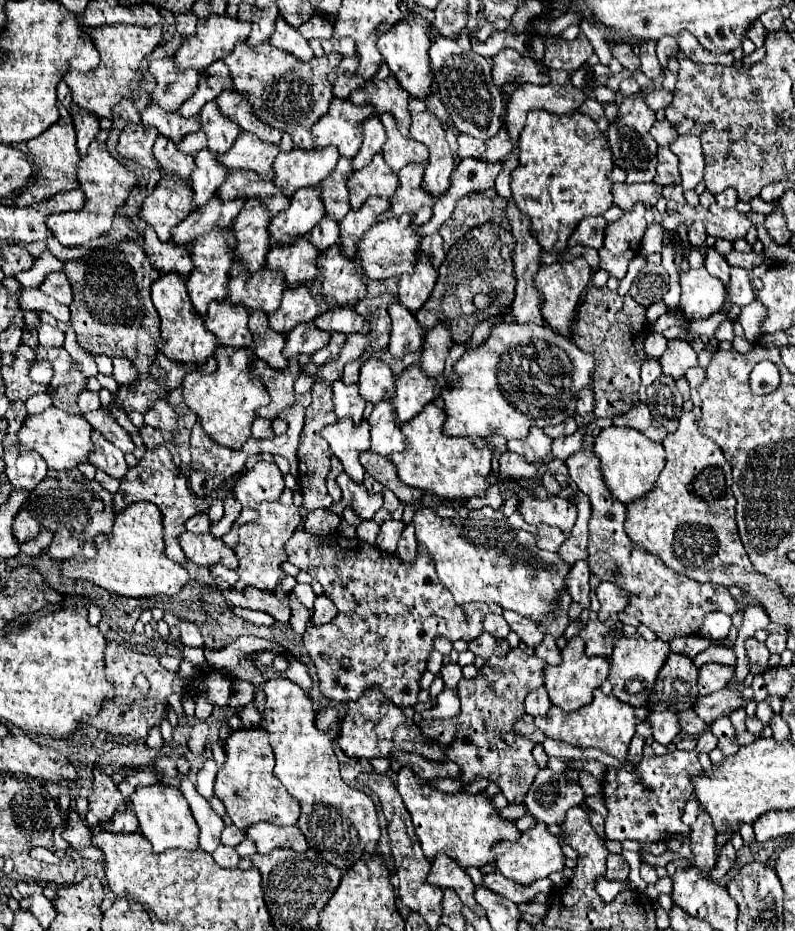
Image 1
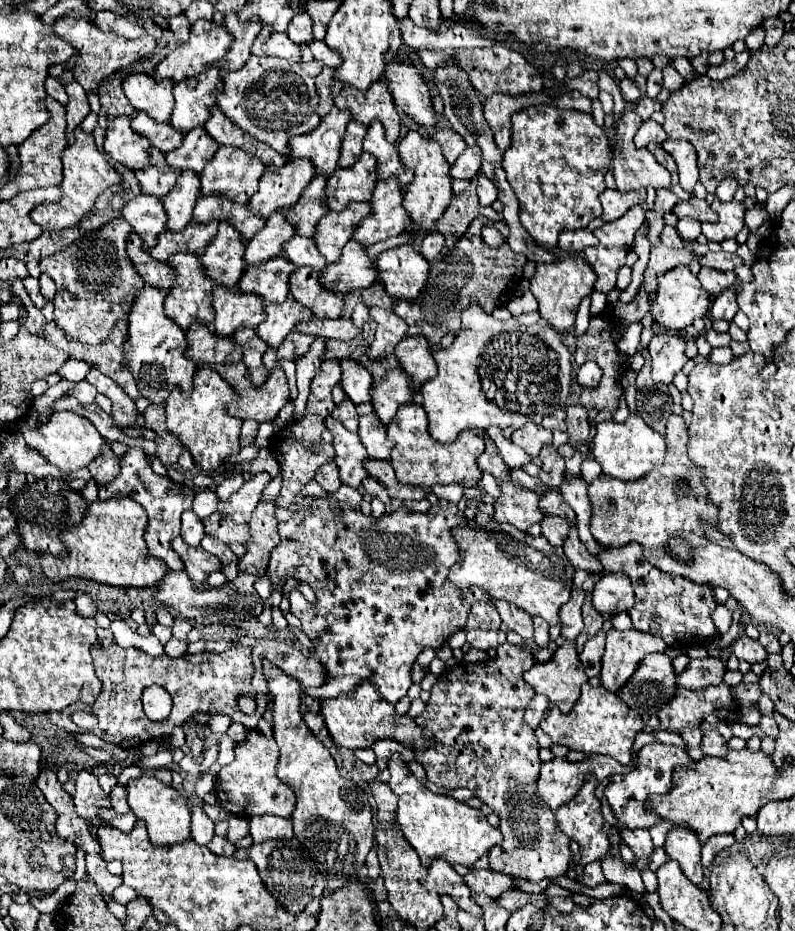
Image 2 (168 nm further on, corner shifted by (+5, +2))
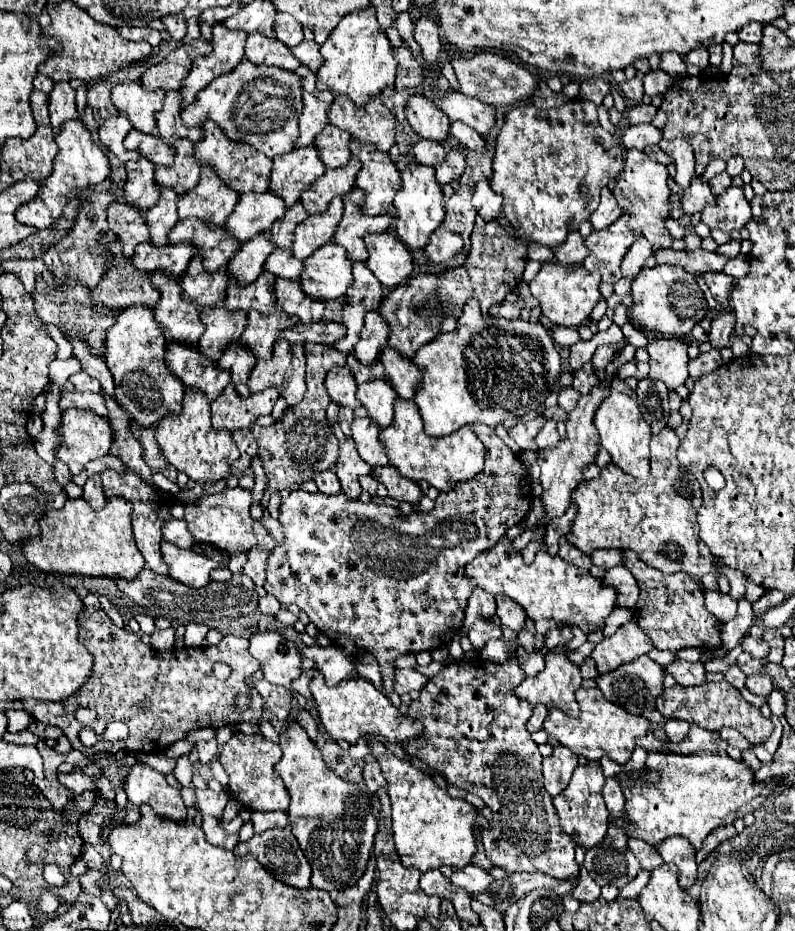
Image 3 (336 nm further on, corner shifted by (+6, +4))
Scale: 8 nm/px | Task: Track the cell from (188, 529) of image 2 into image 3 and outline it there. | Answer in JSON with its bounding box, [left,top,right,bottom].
[162,519,192,549]

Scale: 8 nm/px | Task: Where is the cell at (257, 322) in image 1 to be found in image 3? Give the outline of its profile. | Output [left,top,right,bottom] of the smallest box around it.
[216,343,256,397]

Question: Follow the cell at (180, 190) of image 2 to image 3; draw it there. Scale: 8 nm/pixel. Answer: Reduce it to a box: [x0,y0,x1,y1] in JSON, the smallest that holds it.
[144,189,178,247]

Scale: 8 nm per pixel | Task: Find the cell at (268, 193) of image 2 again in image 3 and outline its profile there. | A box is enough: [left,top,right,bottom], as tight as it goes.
[224,193,284,243]

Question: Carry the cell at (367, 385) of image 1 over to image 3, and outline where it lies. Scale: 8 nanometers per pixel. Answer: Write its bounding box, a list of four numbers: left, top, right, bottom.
[324,365,360,409]

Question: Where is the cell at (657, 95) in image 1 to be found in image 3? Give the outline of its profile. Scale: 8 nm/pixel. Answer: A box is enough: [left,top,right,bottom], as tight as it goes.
[628,103,656,125]

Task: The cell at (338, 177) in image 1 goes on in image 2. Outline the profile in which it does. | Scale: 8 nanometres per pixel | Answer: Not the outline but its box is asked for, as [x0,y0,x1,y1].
[287,173,331,235]

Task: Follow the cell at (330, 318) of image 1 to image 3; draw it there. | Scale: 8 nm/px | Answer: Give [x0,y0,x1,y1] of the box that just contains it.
[280,321,346,345]

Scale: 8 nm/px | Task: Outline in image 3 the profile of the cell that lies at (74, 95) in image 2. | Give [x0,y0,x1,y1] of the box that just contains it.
[48,81,78,133]

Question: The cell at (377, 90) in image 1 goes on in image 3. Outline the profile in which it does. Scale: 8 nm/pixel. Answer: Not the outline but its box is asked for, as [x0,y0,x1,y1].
[328,97,394,153]

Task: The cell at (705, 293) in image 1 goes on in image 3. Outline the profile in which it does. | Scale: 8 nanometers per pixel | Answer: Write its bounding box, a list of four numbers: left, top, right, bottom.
[628,265,708,339]

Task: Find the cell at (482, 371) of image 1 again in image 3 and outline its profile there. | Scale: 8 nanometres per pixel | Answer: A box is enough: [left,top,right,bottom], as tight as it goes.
[412,301,562,437]

